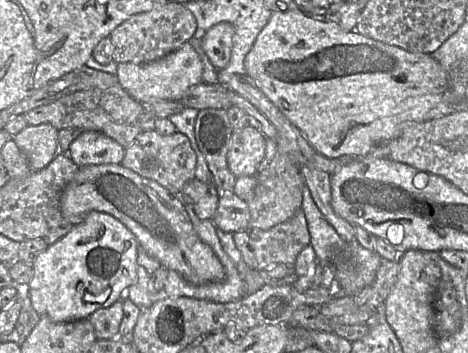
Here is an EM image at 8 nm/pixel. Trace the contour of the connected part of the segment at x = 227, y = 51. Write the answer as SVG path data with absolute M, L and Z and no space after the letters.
M221 22L208 29L202 38L201 47L217 70L225 68L230 61L234 33L231 23Z

